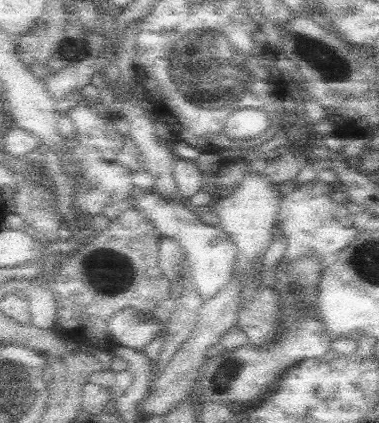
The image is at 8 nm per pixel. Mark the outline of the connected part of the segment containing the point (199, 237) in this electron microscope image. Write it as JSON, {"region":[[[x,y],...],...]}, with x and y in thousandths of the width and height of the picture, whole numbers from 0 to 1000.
{"region":[[[391,454],[375,468],[335,475],[325,487],[359,492],[391,506],[401,530],[417,541],[417,548],[449,567],[470,570],[493,600],[501,619],[501,643],[507,643],[507,664],[533,709],[554,709],[570,700],[573,690],[596,676],[617,648],[617,626],[628,608],[628,586],[612,572],[607,553],[591,544],[567,520],[538,515],[520,506],[491,470],[459,468],[438,470],[417,454]]]}

